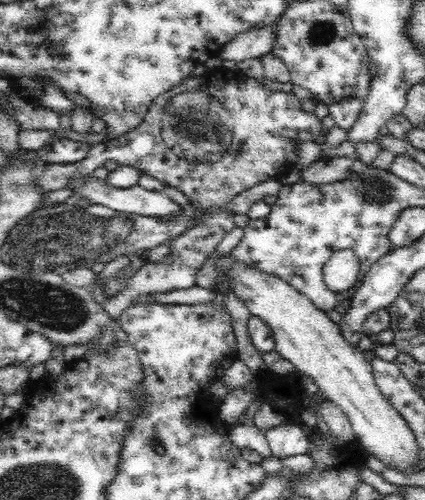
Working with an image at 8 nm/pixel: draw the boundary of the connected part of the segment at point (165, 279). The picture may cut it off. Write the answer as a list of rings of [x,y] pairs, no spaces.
[[[217,67],[208,69],[205,74],[186,76],[171,91],[164,96],[157,96],[152,107],[145,115],[145,120],[123,136],[112,142],[101,142],[92,146],[89,156],[85,160],[63,166],[47,165],[41,172],[37,183],[47,191],[65,188],[71,180],[79,180],[93,170],[101,168],[107,160],[113,160],[119,165],[130,166],[143,171],[159,182],[175,186],[187,198],[187,207],[192,208],[190,215],[192,223],[180,234],[171,245],[171,256],[163,264],[150,264],[145,261],[130,281],[116,293],[105,297],[101,305],[103,313],[113,325],[119,326],[123,312],[137,301],[139,296],[156,292],[185,290],[194,286],[195,274],[200,270],[207,256],[215,250],[221,239],[235,228],[235,213],[227,207],[235,196],[241,192],[257,186],[267,180],[277,180],[286,176],[295,165],[296,157],[293,153],[291,140],[313,140],[323,143],[325,138],[321,133],[321,120],[314,114],[308,114],[301,109],[300,100],[292,92],[271,90],[255,78],[247,77],[239,67]]]

